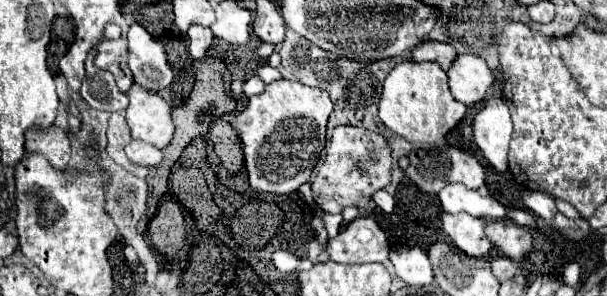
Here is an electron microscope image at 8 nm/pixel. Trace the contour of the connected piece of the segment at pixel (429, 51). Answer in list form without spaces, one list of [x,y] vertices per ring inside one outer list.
[[[427,40],[423,44],[419,44],[413,52],[411,52],[411,58],[417,60],[417,62],[437,62],[443,70],[449,70],[451,64],[455,62],[455,56],[457,56],[457,50],[447,44],[447,42],[435,42],[435,40]]]

